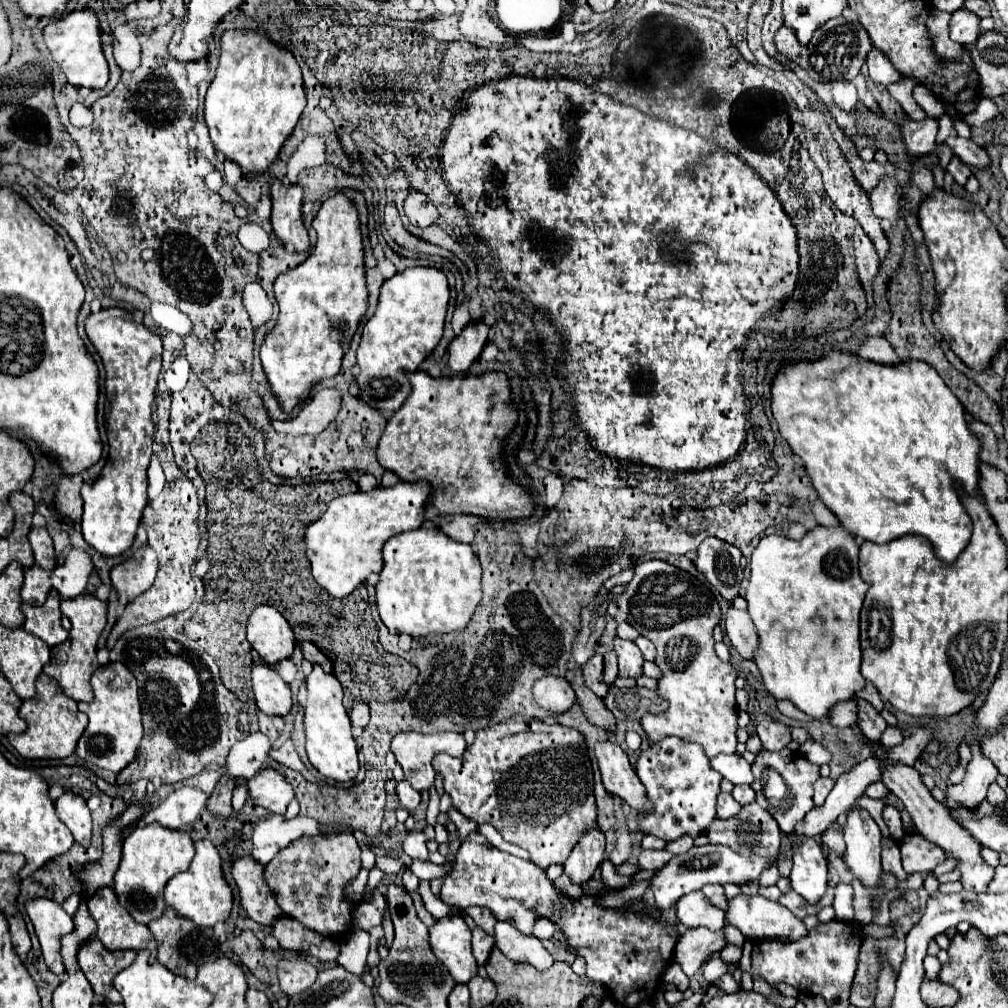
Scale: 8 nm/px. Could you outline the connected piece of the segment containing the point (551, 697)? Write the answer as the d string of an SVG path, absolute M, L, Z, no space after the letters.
M545 676L533 686L533 696L537 704L553 714L567 712L575 704L575 692L565 678Z

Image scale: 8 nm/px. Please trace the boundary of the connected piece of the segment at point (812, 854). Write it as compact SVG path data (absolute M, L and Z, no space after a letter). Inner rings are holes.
M807 838L797 846L789 878L793 890L803 896L807 904L817 904L823 898L827 890L827 860L813 838Z

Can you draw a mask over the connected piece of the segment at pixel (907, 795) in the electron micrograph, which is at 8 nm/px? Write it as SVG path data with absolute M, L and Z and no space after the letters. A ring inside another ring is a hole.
M887 764L887 768L883 770L883 784L905 804L905 810L911 814L911 818L913 818L913 822L915 822L915 826L917 826L917 832L919 832L923 838L927 838L929 842L941 846L949 856L953 856L953 858L959 860L957 870L963 874L963 878L961 878L963 890L969 890L969 892L975 892L975 894L985 892L987 886L989 886L989 882L991 882L991 878L993 878L993 874L995 874L995 870L993 870L989 864L985 864L985 860L981 858L977 840L975 840L963 826L959 826L959 824L953 820L951 812L949 812L941 802L937 802L937 800L929 794L929 790L927 790L927 788L923 786L923 782L921 782L919 772L917 772L913 766Z

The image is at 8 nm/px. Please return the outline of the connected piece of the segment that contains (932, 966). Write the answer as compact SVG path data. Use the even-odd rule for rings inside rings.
M927 954L923 964L926 978L929 980L936 979L942 968L942 964L937 957Z

